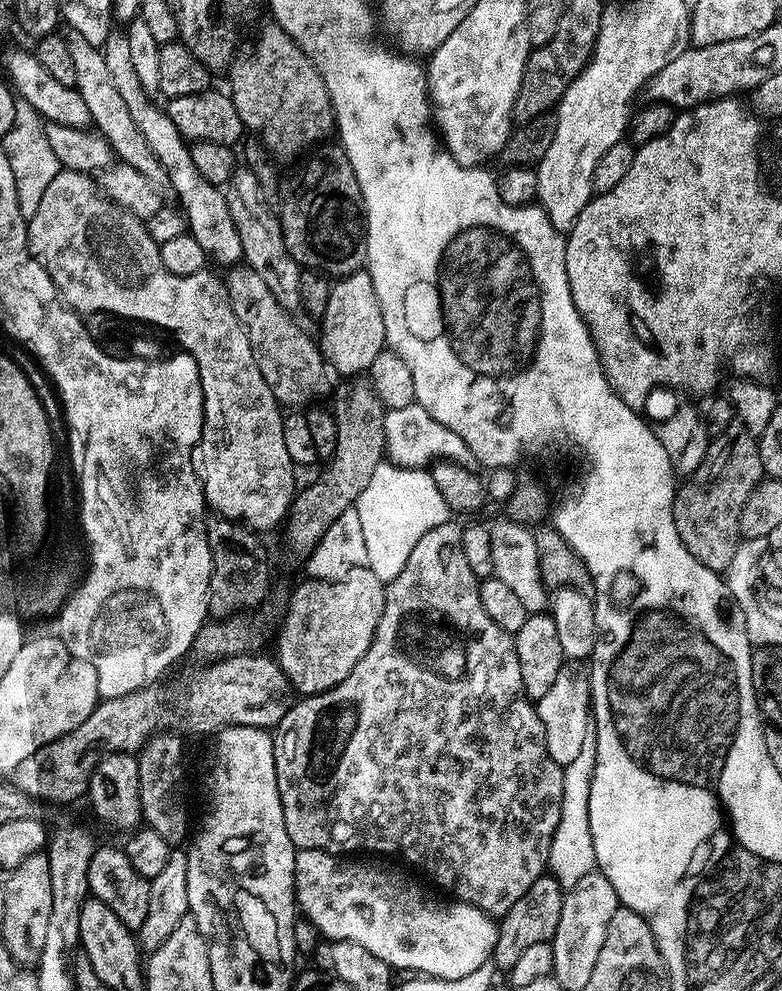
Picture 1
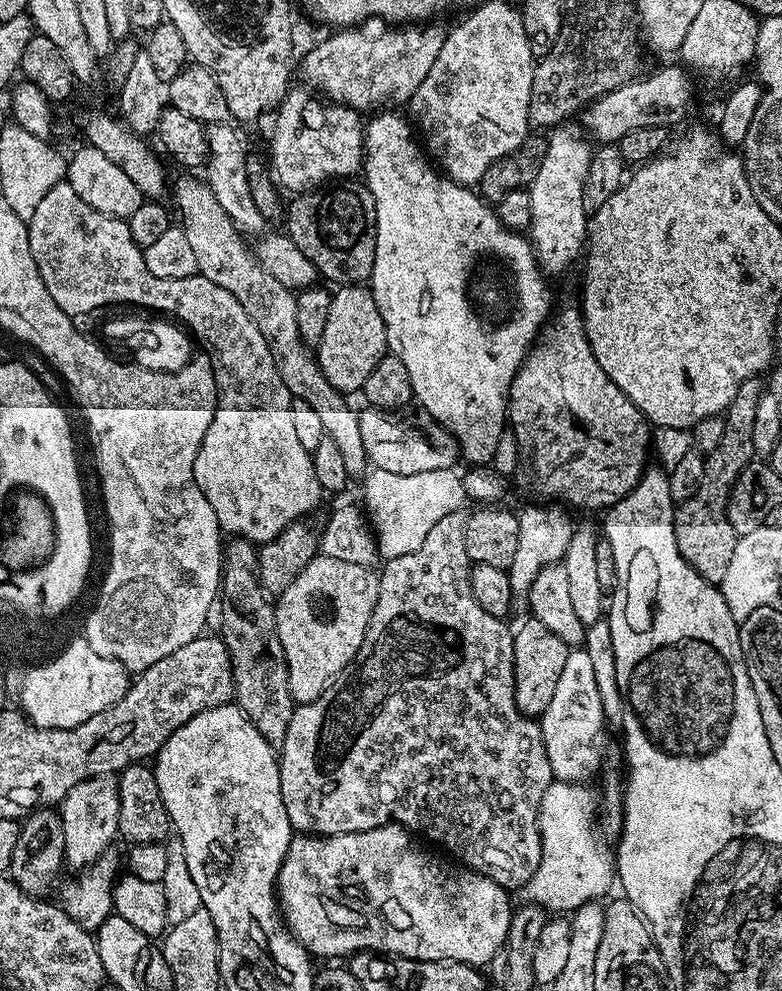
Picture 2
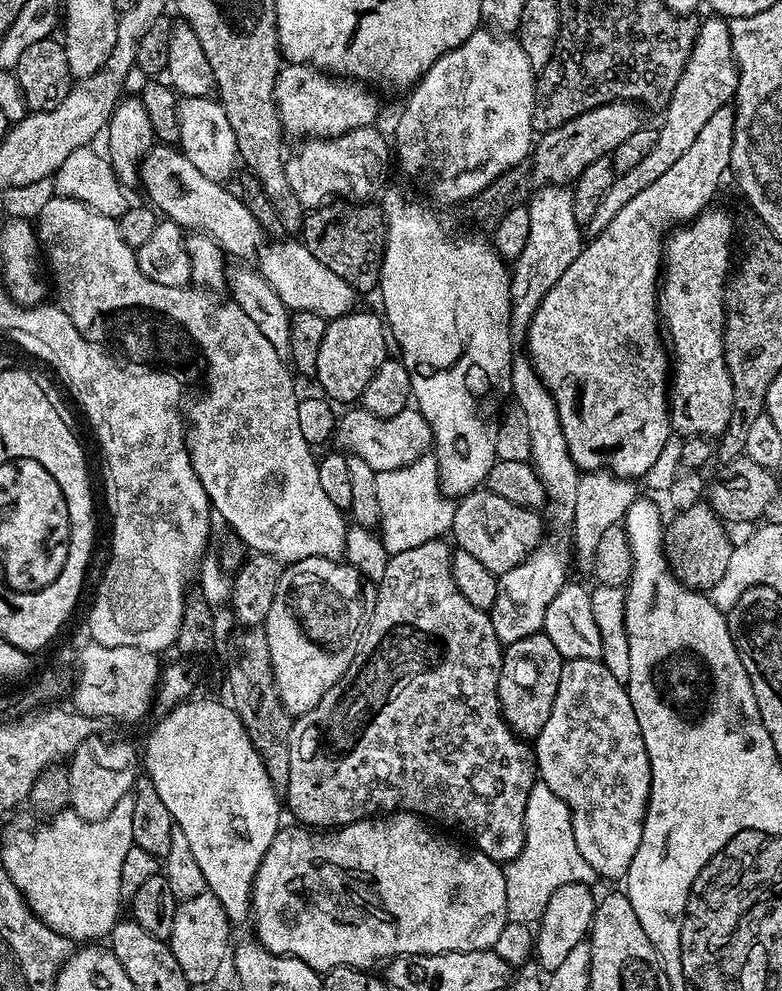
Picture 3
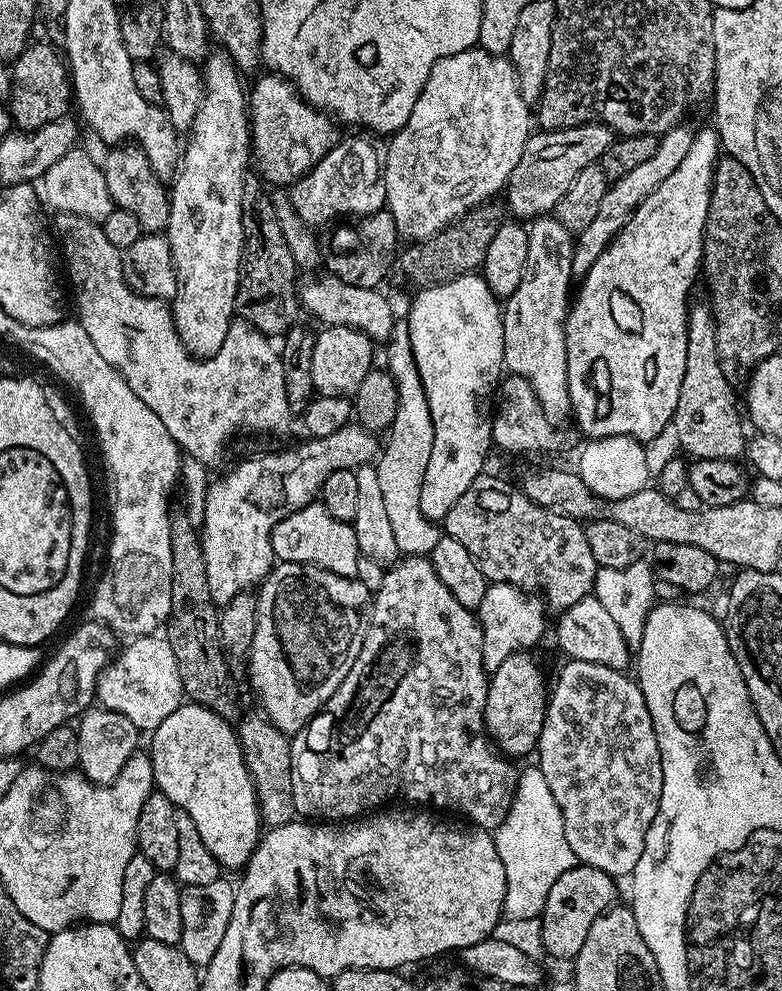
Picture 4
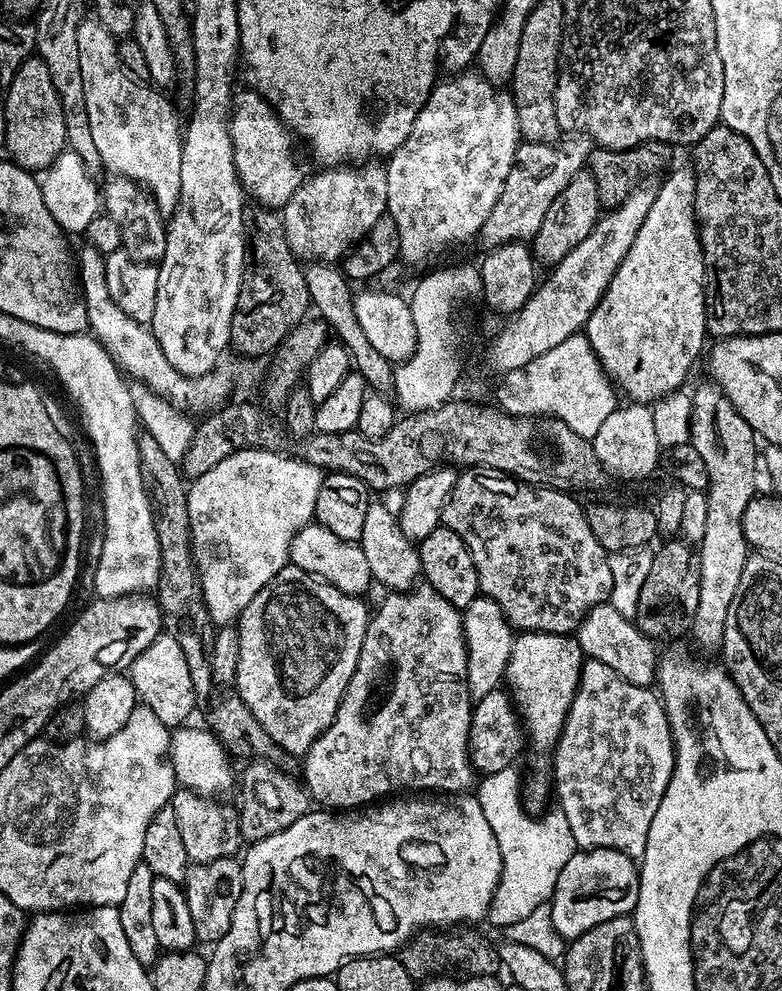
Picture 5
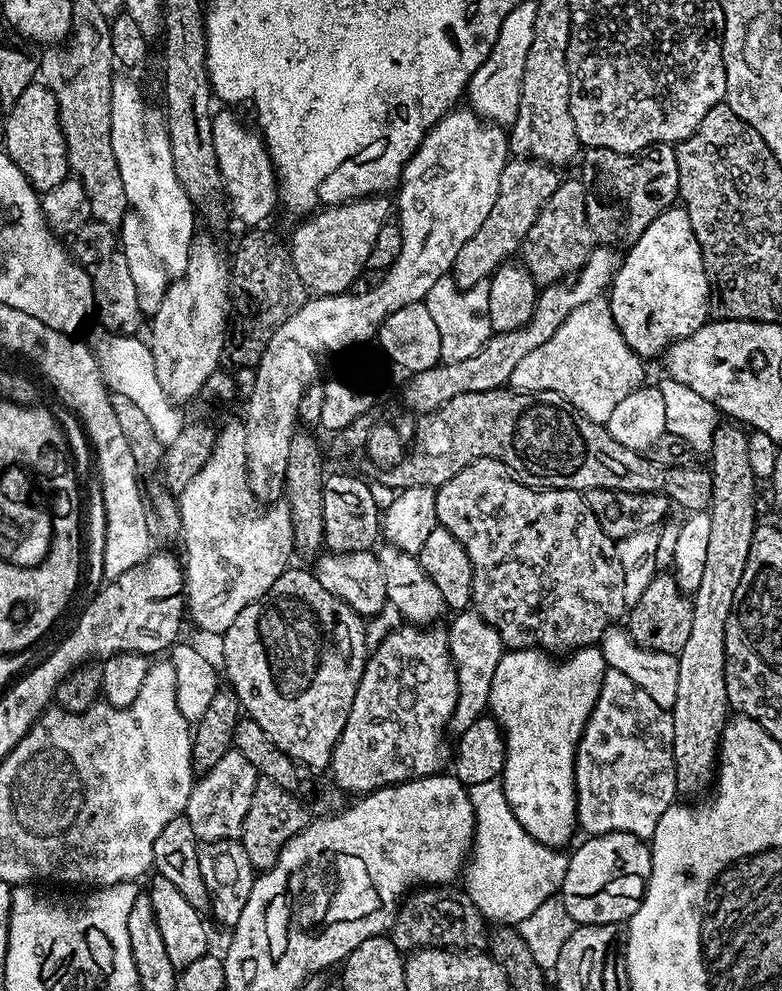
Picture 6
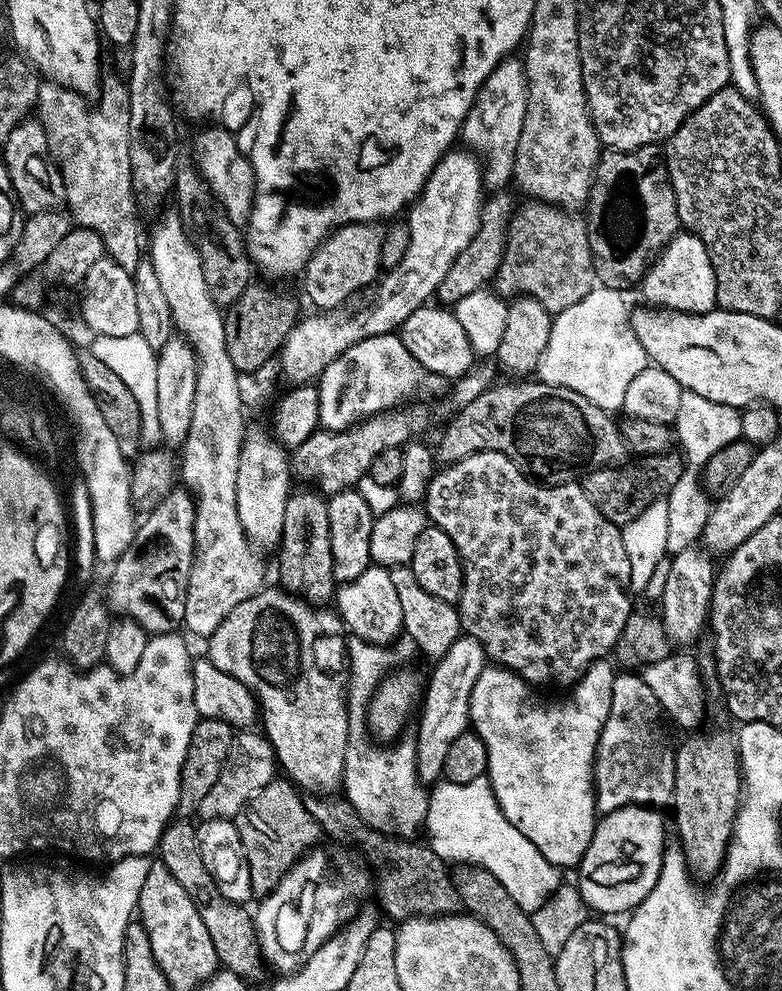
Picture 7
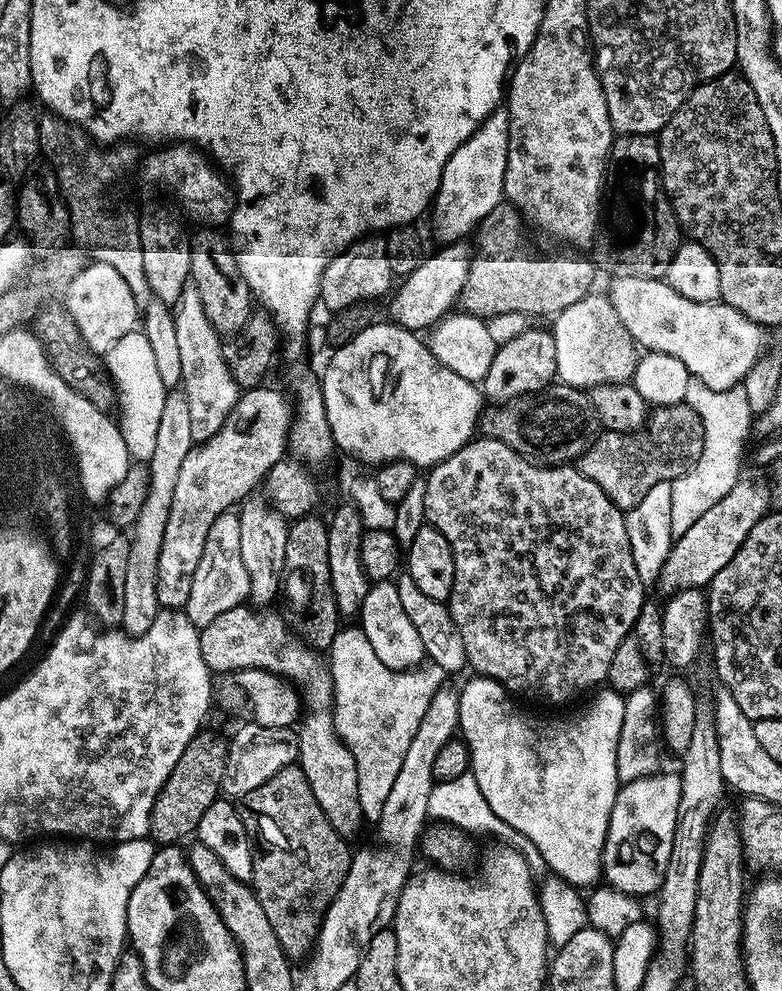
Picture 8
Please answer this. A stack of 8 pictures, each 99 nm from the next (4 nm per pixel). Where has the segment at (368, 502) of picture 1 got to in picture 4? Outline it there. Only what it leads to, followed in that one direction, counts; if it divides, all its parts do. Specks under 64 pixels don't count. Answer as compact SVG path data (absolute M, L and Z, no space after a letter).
M395 329L387 343L386 370L398 386L398 407L394 422L388 429L388 444L376 462L378 483L381 485L382 499L385 500L386 514L393 527L401 553L405 555L427 555L434 548L441 529L421 513L421 484L425 478L427 463L434 444L433 419L430 416L429 402L425 388L417 374L412 343L403 329Z

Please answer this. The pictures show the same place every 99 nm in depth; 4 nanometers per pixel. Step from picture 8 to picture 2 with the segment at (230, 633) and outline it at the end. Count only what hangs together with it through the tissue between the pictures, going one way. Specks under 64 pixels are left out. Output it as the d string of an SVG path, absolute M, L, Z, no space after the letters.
M318 554L275 601L276 629L282 642L282 650L286 654L290 694L297 705L314 702L352 663L362 646L362 638L374 614L379 589L380 577L373 569Z

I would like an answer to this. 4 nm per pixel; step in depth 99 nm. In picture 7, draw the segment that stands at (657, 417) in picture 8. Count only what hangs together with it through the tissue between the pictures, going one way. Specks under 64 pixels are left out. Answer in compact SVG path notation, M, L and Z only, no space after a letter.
M672 450L663 456L646 456L639 461L637 468L629 466L609 466L596 468L582 478L584 493L598 506L598 510L610 523L623 526L629 524L650 502L667 497L668 491L682 478L686 461L679 451Z

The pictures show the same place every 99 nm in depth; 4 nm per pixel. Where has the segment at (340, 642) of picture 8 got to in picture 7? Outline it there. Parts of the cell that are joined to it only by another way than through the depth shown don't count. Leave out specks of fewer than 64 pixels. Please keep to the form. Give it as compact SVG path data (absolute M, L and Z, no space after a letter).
M403 631L392 640L391 647L397 648L392 652L392 648L387 645L372 644L365 639L351 635L348 639L348 709L350 715L348 718L348 747L350 749L350 770L356 773L358 786L346 792L346 799L351 802L355 810L360 815L360 819L365 824L370 824L375 832L381 832L384 835L394 835L399 839L417 839L423 831L426 814L429 813L429 789L421 785L417 778L416 764L416 740L413 735L406 734L399 737L391 746L384 747L379 743L373 742L368 731L367 724L367 706L372 700L380 681L395 669L401 662L406 662L413 653L417 653L417 646L414 638L409 632Z

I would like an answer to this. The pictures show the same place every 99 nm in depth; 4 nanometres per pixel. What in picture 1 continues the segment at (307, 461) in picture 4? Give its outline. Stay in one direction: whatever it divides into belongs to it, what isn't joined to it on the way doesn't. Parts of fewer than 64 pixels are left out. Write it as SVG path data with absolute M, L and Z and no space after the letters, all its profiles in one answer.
M414 403L402 406L402 410L387 409L384 414L384 451L387 459L398 467L427 469L433 462L452 461L458 467L475 469L478 462L462 442L454 434L454 430L446 430L442 422L430 418L430 414L422 405Z

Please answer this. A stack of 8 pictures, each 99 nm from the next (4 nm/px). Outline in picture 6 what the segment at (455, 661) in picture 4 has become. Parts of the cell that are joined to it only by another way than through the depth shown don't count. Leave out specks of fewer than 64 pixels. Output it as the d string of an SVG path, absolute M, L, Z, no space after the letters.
M405 623L403 626L397 626L391 629L391 632L380 644L373 647L371 651L367 653L365 662L364 662L364 673L362 674L362 678L358 682L358 690L354 694L354 702L350 706L350 714L346 718L346 726L342 730L342 734L338 738L338 742L334 746L334 750L332 751L332 763L330 765L330 776L331 779L337 784L340 789L345 792L345 794L352 794L352 792L356 792L355 794L367 794L370 792L377 792L378 789L386 787L388 784L403 784L406 780L414 780L418 776L435 776L437 773L441 771L440 768L445 767L446 764L446 756L444 760L444 732L446 733L446 729L448 728L448 723L450 722L450 718L454 714L454 706L456 705L456 699L458 698L458 678L456 677L456 668L452 665L452 655L448 652L448 630L447 627L444 626L417 626L415 624Z

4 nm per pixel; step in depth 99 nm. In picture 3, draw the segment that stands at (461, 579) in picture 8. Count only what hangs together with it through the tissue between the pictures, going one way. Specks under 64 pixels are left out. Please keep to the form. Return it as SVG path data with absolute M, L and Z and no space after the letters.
M484 486L459 497L455 505L450 529L450 536L456 539L455 547L478 558L478 562L482 562L482 566L486 566L486 570L491 572L499 574L514 570L514 566L521 564L545 539L546 524L539 511L508 502L498 494L489 492Z

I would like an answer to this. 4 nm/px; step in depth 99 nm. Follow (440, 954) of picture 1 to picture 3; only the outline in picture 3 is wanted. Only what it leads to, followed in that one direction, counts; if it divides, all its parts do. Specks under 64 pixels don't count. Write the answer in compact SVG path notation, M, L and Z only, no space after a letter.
M399 811L391 814L377 814L366 820L345 824L339 830L309 830L304 826L281 827L274 842L270 842L270 850L266 850L262 858L262 866L258 868L258 874L254 878L250 916L253 921L256 919L255 939L267 952L273 952L276 956L298 958L306 962L306 966L321 974L329 972L332 968L368 970L373 967L371 964L376 964L379 960L387 962L394 956L493 949L499 934L509 921L504 868L497 861L491 860L486 854L475 851L471 847L459 848L454 841L431 832L427 826L429 827L415 812Z

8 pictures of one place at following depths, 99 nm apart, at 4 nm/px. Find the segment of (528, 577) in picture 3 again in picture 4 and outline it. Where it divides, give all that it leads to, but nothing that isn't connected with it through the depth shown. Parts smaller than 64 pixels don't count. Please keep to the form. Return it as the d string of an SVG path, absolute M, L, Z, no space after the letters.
M489 583L478 619L482 630L482 662L484 670L492 673L515 652L535 649L536 643L544 636L544 612L546 605L539 595L523 592L512 584Z

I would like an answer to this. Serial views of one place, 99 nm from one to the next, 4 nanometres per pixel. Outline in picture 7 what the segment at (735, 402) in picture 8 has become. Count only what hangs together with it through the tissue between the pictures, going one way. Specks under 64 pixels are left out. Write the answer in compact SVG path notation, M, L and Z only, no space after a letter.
M681 391L678 414L674 421L674 436L678 444L681 444L679 447L682 449L686 467L682 478L674 482L666 497L666 550L669 554L693 547L693 544L703 537L710 511L710 496L704 491L698 473L710 458L714 458L714 454L718 454L718 450L722 450L722 446L741 439L740 414L741 409L731 408L722 402L710 402L710 398L702 398L702 394Z

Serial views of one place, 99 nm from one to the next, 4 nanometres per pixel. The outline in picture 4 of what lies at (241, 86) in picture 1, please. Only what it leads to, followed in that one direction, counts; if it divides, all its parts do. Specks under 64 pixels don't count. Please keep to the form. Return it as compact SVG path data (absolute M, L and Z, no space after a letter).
M345 135L339 144L335 144L316 165L291 185L290 195L295 210L311 226L318 224L331 225L341 218L359 218L381 211L386 204L386 182L384 181L384 153L385 149L375 144L373 137Z

